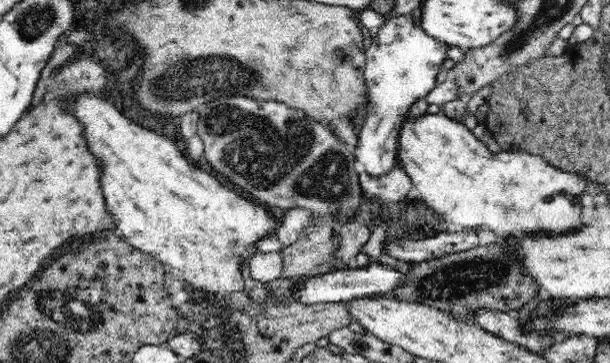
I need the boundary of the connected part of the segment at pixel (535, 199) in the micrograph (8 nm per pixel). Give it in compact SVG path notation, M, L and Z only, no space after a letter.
M442 112L424 113L417 118L408 114L402 126L399 144L397 164L413 182L413 192L426 200L427 205L446 220L446 224L492 230L497 236L496 242L502 244L504 241L516 244L522 238L534 238L542 234L560 238L582 228L582 206L578 200L586 192L586 182L568 174L566 169L556 170L540 156L530 156L520 151L490 154L485 144L476 139L463 122L459 123Z

